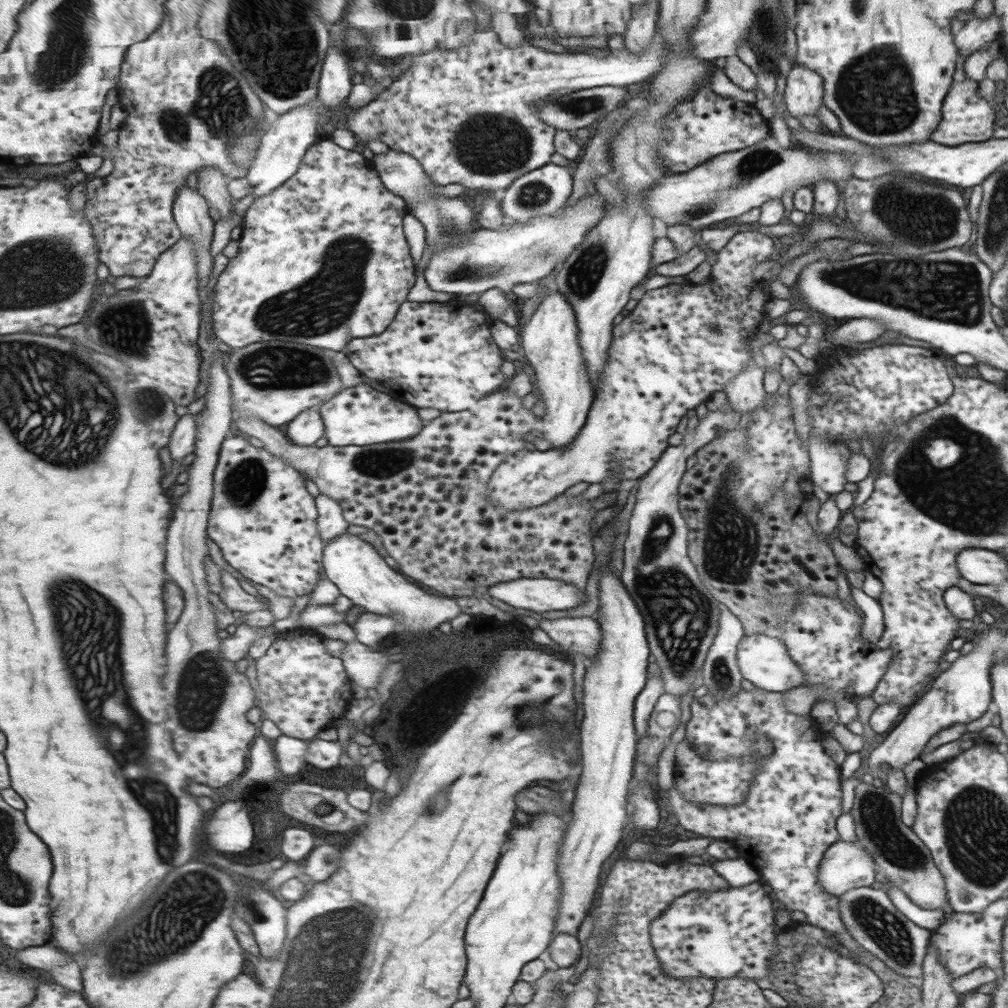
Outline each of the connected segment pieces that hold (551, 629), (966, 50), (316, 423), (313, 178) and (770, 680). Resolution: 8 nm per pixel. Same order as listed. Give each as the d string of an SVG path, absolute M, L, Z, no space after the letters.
M594 616L542 619L536 625L562 648L584 654L587 661L599 651L603 632Z
M995 13L988 19L974 17L964 27L958 27L954 42L959 52L967 57L980 49L983 44L994 41L999 37L1000 32L1001 22Z
M311 408L303 412L299 418L291 422L288 436L296 444L302 446L316 446L324 434L326 434L326 423L321 413L321 408Z
M334 139L316 143L308 151L300 170L272 194L256 199L246 214L240 238L240 251L220 275L214 289L216 290L216 300L213 318L215 334L219 342L224 342L233 349L246 348L246 346L258 342L297 342L344 352L346 344L350 345L354 338L378 336L390 328L392 318L396 316L396 312L399 312L398 306L406 302L406 296L408 296L410 288L414 286L414 278L416 278L405 232L402 230L404 214L408 214L408 210L406 210L406 202L400 198L400 195L396 196L382 186L378 172L372 168L372 164L366 158L362 158L361 150L345 149L340 146L340 143L334 142Z
M752 634L742 637L737 648L737 663L743 678L749 680L755 687L768 692L786 692L794 687L803 686L807 681L804 671L788 652L787 646L771 634Z

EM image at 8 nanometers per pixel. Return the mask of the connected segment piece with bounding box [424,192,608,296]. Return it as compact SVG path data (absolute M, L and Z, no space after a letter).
M595 192L592 196L578 198L550 217L545 214L531 222L508 222L500 230L481 228L468 242L434 252L424 272L430 290L463 296L500 288L512 295L517 284L542 281L560 264L566 263L568 256L584 242L588 232L606 216L608 202L598 194Z

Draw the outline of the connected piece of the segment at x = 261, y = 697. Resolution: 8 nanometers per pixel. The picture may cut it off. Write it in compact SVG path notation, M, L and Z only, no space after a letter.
M286 629L285 632L272 645L272 648L268 651L268 654L264 656L264 658L257 660L257 679L260 686L257 690L258 707L263 712L263 718L272 720L283 731L284 735L290 734L290 736L294 736L294 738L302 738L302 740L306 740L308 742L314 741L317 739L320 732L324 732L326 728L332 727L336 720L340 720L342 716L345 716L344 714L346 714L346 710L348 710L349 702L354 700L354 688L352 688L353 679L351 678L347 666L345 665L345 660L342 657L332 656L332 654L328 652L328 648L326 648L326 639L326 637L320 634L315 636L304 634L300 629Z

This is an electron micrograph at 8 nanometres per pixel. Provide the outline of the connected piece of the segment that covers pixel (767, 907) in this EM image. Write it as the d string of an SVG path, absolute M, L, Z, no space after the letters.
M758 884L744 888L720 890L716 894L684 894L670 904L650 926L652 945L664 973L675 978L732 978L741 976L752 981L768 977L770 958L778 948L778 928L774 922L774 902Z

